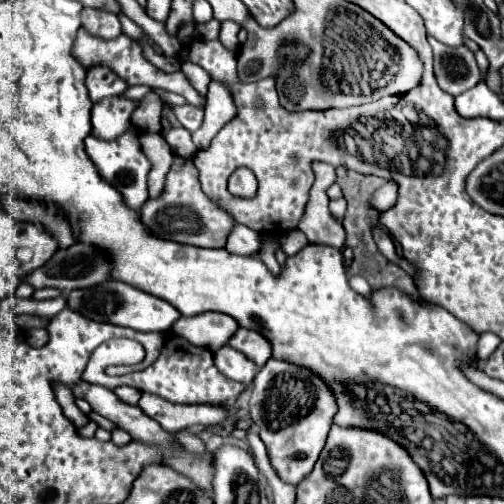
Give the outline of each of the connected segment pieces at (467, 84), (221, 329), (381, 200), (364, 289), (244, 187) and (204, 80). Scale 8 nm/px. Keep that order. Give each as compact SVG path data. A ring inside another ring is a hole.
M428 36L428 42L434 50L434 72L444 92L458 96L474 88L480 80L484 80L474 54L466 46L458 46L444 52L444 44L436 38Z
M204 312L192 318L180 318L174 324L174 332L178 332L180 336L186 336L188 342L198 344L198 346L206 346L212 352L226 346L226 340L230 340L234 336L234 332L240 326L230 318L230 316L222 316L222 314L212 314L212 312Z
M389 181L375 191L374 196L370 200L370 204L383 212L394 206L397 199L398 186L393 181Z
M352 276L352 278L350 278L350 286L352 286L360 296L364 296L366 300L370 300L372 288L370 288L370 284L368 284L362 276Z
M238 168L238 172L234 172L230 176L228 192L232 196L238 196L238 198L254 198L256 196L256 190L258 190L256 176L248 168Z
M182 62L182 72L184 72L184 76L190 80L190 84L192 84L202 96L206 96L210 76L204 72L204 68L198 66L198 64L194 64L194 62Z

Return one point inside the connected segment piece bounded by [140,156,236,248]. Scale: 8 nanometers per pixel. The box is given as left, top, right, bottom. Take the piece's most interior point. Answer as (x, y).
(183, 213)

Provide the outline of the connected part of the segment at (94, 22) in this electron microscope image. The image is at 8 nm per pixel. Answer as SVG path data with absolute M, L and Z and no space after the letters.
M84 8L80 18L82 18L82 26L86 26L90 30L90 34L94 34L94 36L110 40L110 38L116 38L122 34L118 16L106 12L106 10Z

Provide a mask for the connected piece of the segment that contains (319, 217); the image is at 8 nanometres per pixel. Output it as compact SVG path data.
M318 162L318 164L314 164L314 174L316 174L316 182L310 190L310 200L298 222L298 228L306 234L308 242L342 248L346 242L346 230L340 222L336 222L330 216L328 196L326 196L328 186L334 184L336 170L330 164Z

